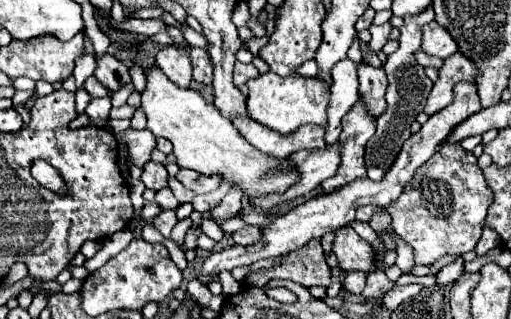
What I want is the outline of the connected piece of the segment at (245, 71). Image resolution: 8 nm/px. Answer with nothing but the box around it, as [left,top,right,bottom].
[233,62,259,88]

